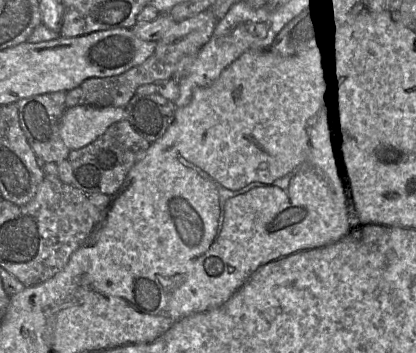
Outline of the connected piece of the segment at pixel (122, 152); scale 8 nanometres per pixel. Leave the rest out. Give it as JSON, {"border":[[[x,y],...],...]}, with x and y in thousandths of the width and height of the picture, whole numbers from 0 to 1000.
{"border":[[[300,337],[264,354],[216,408],[168,425],[161,453],[175,484],[173,524],[204,550],[274,550],[298,516],[310,482],[353,428],[361,405],[334,382]]]}

